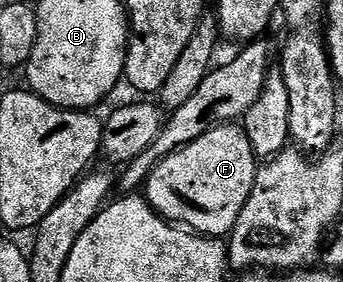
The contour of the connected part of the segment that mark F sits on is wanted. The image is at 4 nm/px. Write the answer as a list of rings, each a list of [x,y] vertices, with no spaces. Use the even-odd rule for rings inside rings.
[[[236,123],[225,124],[221,128],[212,128],[210,132],[203,134],[203,138],[160,160],[143,185],[143,195],[150,206],[166,220],[203,236],[225,238],[232,233],[235,222],[251,194],[258,167],[258,157],[253,155],[244,127]]]

